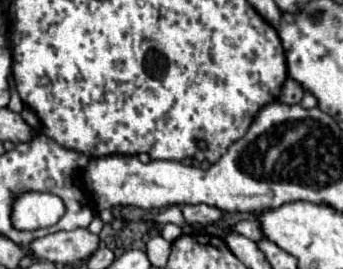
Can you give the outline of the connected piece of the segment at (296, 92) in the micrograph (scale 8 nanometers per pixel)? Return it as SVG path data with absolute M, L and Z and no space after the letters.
M287 79L285 81L285 85L283 85L283 91L281 91L281 95L279 95L279 101L283 101L283 103L301 103L301 99L303 99L303 87L301 87L301 83L297 83L295 79Z

